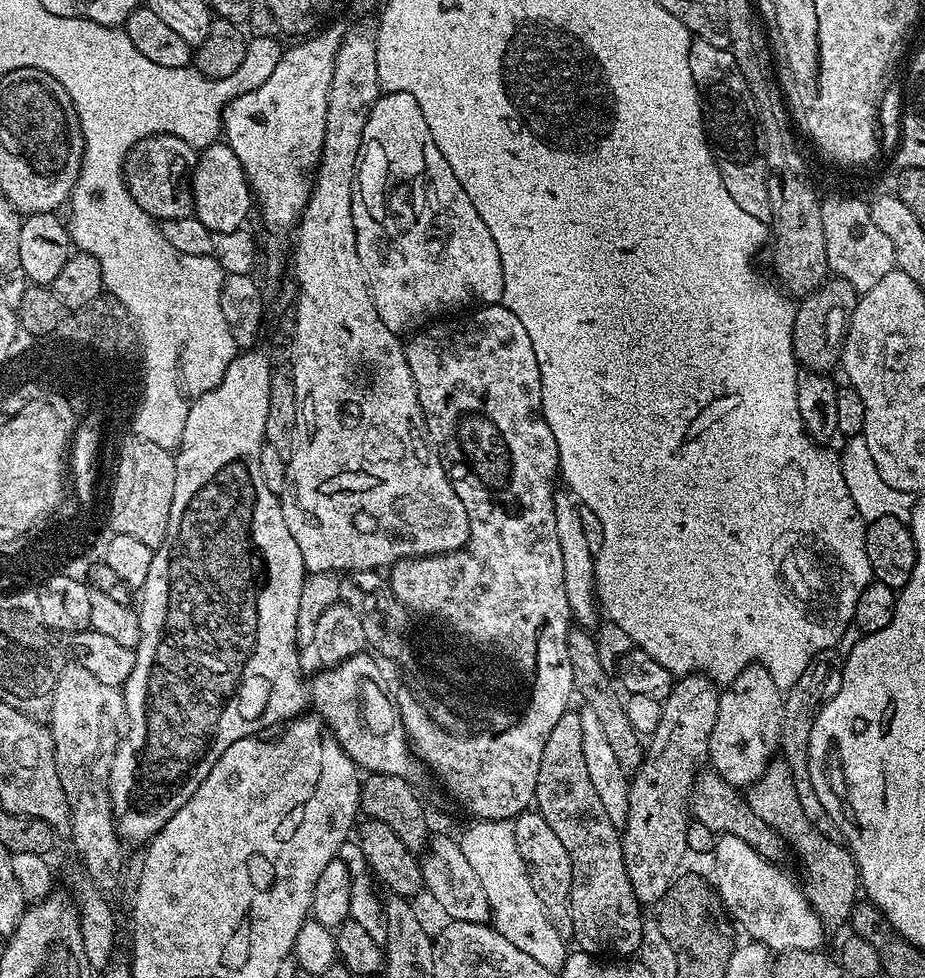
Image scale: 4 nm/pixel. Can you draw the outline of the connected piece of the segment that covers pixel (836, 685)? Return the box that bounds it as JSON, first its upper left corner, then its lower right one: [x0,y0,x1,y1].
[778,650,842,837]

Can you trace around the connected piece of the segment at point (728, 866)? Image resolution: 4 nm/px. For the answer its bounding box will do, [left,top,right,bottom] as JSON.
[714,835,824,953]

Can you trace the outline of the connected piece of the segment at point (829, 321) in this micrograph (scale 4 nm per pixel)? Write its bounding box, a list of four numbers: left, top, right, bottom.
[792,278,858,374]

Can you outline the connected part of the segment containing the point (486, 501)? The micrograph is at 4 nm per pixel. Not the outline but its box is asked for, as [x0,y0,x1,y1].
[390,303,572,630]

